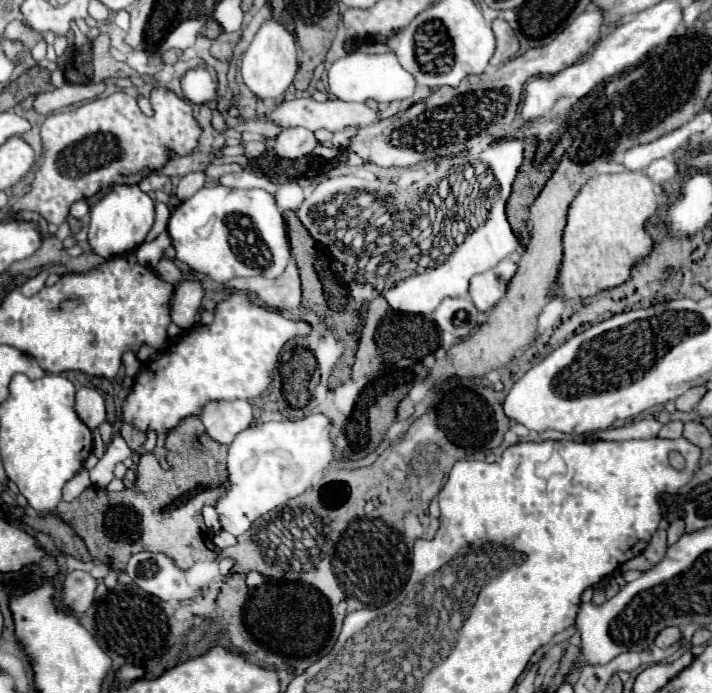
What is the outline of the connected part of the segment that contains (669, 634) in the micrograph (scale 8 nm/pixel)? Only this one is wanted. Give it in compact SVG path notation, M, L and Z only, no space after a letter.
M671 626L671 628L663 628L663 630L655 636L655 642L653 642L653 644L659 646L659 648L667 648L667 646L675 644L679 638L681 638L681 630L675 628L675 626Z

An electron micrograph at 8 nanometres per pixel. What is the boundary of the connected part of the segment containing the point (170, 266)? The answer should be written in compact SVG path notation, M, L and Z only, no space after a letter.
M161 258L161 262L155 268L155 274L159 278L163 278L165 282L171 282L173 286L177 286L181 282L181 272L179 272L179 268L169 258Z

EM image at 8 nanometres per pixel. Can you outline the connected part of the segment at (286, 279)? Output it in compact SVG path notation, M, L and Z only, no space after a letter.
M291 260L285 272L273 280L263 276L249 276L249 278L233 278L227 282L227 288L245 290L255 294L265 306L275 310L289 310L301 302L301 284L297 264Z

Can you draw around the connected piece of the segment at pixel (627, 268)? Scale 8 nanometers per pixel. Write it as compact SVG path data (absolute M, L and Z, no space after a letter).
M645 172L601 174L587 180L569 206L559 294L563 298L587 298L627 282L631 270L653 250L653 238L645 224L657 214L661 202L661 188Z

